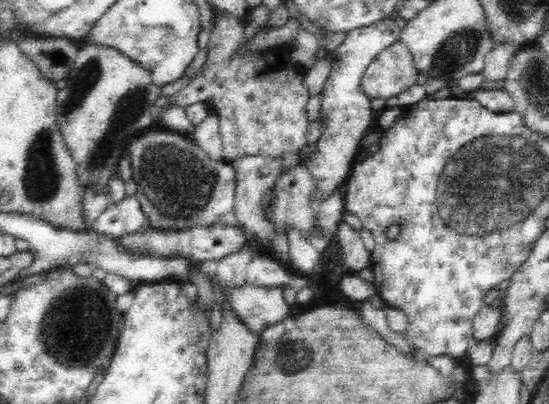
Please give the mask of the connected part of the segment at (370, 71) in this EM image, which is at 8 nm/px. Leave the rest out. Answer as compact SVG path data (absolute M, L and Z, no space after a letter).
M397 41L381 50L367 66L361 76L361 87L368 98L387 101L413 86L419 73L411 51Z

